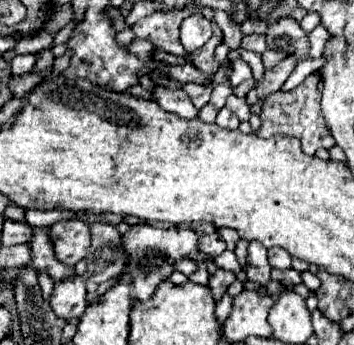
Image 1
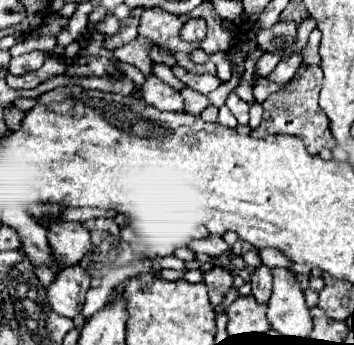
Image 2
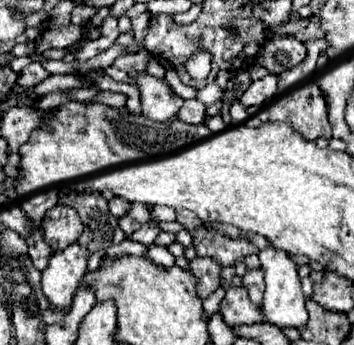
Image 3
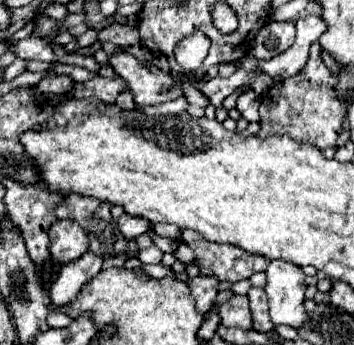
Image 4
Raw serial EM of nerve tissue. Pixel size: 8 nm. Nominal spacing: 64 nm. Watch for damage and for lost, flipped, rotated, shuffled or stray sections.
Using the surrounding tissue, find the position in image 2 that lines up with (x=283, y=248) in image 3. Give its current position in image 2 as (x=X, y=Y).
(x=289, y=260)

